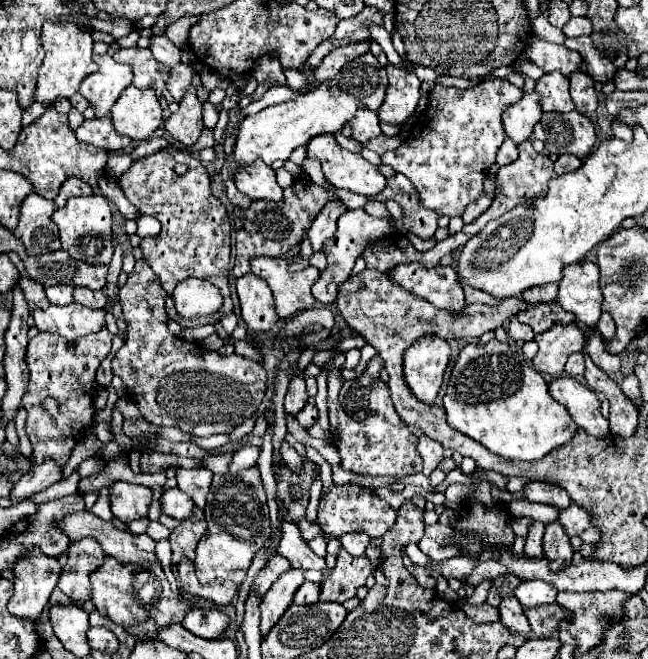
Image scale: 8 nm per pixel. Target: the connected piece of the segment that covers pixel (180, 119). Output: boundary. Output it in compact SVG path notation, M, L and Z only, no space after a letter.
M188 87L186 95L180 101L180 109L172 113L170 119L166 119L164 127L170 133L170 137L182 143L184 147L192 147L198 141L204 123L202 123L202 103L198 101L194 87Z

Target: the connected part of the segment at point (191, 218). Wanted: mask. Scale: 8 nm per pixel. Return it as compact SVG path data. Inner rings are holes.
M166 147L154 155L148 155L140 161L136 161L128 173L120 179L120 187L126 195L126 199L140 209L142 215L156 217L162 223L162 231L158 237L146 237L140 245L144 251L144 257L148 259L152 271L158 275L162 287L168 293L166 299L166 311L170 319L176 319L182 327L196 327L214 323L214 317L198 317L198 319L184 319L176 313L172 293L174 287L188 277L198 277L210 281L214 287L220 289L224 303L222 311L232 311L232 299L230 299L230 287L228 287L228 269L230 269L230 219L226 213L226 207L212 195L208 171L204 165L192 157L190 153L184 153L176 147ZM186 163L188 173L176 175L174 165Z

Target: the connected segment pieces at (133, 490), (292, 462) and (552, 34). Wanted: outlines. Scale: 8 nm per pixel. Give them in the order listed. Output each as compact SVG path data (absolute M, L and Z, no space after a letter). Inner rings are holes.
M116 481L110 487L110 511L122 523L142 519L148 515L152 501L152 491L144 485L132 485L126 481Z
M284 441L284 449L280 451L280 455L282 455L284 463L288 465L288 469L292 469L294 473L300 471L300 467L302 467L302 457L288 445L288 441Z
M542 13L536 17L536 21L532 23L534 27L534 35L548 41L548 43L556 43L556 45L564 45L566 37L562 35L562 29L556 29L548 23L548 13Z

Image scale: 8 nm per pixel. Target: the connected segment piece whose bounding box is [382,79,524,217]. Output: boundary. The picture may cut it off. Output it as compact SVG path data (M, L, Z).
M484 79L470 89L434 85L434 89L430 91L430 105L426 117L412 129L410 137L396 151L388 151L382 155L382 163L390 165L394 171L400 171L414 183L414 187L420 193L420 203L424 207L434 209L438 215L460 217L466 205L476 201L478 195L482 195L482 181L488 173L488 167L496 159L498 147L506 139L502 127L504 109L520 101L522 95L522 89L514 87L506 79Z

